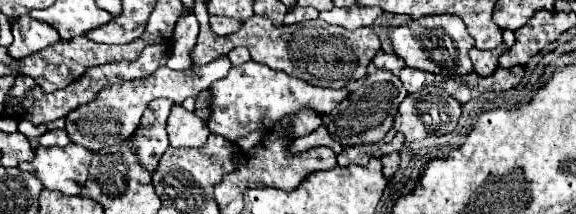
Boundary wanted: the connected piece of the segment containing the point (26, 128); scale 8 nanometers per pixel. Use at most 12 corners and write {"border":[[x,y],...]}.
{"border":[[20,120],[20,130],[28,140],[36,140],[48,128]]}

